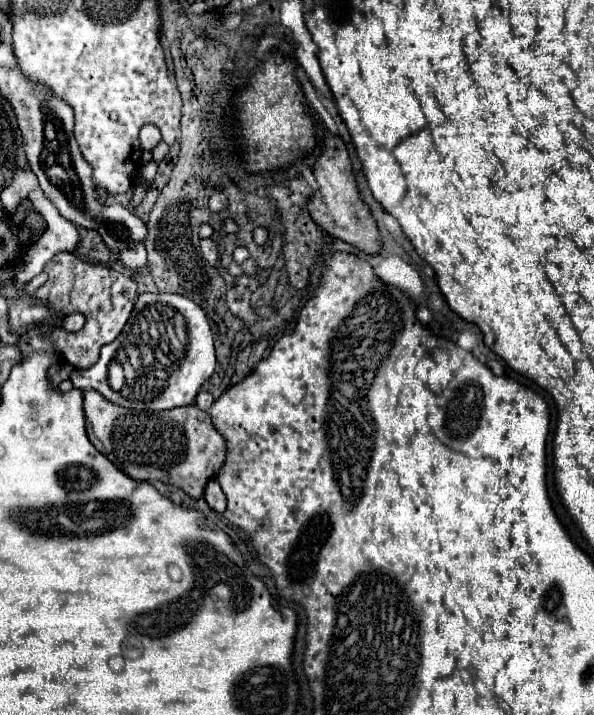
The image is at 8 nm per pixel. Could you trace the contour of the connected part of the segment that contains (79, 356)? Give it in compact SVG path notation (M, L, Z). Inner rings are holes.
M70 252L56 254L44 266L44 272L48 274L48 282L38 288L36 296L40 300L46 300L52 306L52 310L58 310L64 314L82 312L86 316L86 324L80 332L66 332L66 330L52 332L52 340L60 356L64 356L64 360L74 368L86 370L98 360L100 348L112 342L128 322L130 312L134 308L134 300L136 300L136 282L134 278L126 278L124 274L114 272L106 266L86 264Z

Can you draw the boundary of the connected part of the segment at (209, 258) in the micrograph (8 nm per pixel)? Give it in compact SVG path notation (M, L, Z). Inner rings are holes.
M202 240L200 248L202 248L202 254L204 254L204 260L208 264L216 264L216 260L218 260L218 244L214 240Z

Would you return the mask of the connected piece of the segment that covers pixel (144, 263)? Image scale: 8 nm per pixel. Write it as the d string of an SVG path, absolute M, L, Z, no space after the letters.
M140 244L140 248L130 248L128 252L120 252L120 258L122 258L124 266L130 268L132 272L140 272L140 270L148 268L148 254L142 244Z

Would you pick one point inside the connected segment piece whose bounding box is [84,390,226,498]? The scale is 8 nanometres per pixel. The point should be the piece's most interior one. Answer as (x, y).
(180, 446)

